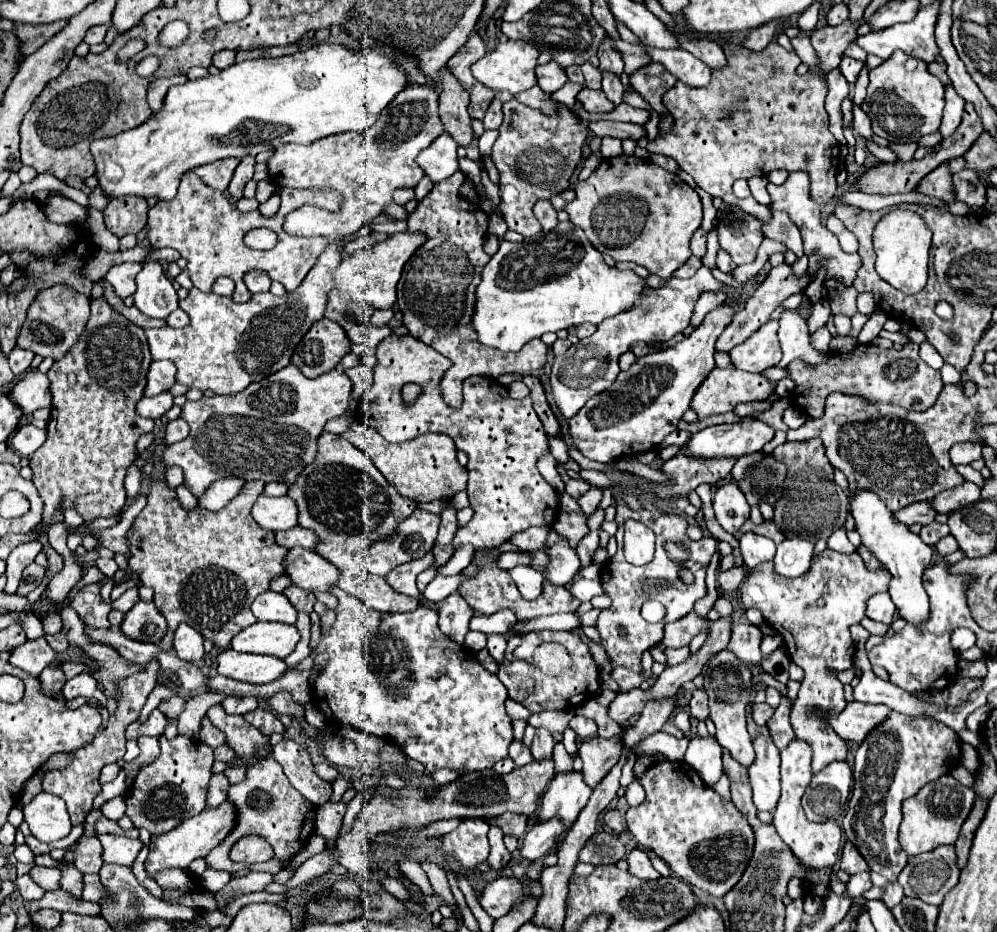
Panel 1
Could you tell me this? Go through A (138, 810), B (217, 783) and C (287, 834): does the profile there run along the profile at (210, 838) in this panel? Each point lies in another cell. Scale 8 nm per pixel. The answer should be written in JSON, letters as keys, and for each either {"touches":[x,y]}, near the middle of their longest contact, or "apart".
{"A":{"touches":[179,823]},"B":{"touches":[216,806]},"C":{"touches":[229,831]}}

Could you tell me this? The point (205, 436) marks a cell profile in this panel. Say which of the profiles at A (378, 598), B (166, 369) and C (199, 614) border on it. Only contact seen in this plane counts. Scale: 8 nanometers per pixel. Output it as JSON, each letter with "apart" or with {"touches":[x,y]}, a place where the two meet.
{"A":{"touches":[310,462]},"B":"apart","C":{"touches":[255,481]}}

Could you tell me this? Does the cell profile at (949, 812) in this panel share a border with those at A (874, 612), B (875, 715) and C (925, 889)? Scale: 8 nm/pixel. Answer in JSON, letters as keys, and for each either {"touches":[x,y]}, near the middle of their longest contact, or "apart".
{"A":"apart","B":"apart","C":{"touches":[922,853]}}

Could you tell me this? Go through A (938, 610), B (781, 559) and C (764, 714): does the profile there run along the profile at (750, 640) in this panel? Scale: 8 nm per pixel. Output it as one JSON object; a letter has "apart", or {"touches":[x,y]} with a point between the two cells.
{"A":"apart","B":"apart","C":"apart"}

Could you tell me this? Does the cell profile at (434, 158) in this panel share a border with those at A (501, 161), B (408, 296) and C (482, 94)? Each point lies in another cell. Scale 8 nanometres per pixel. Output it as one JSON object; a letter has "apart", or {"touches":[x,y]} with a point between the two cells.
{"A":"apart","B":{"touches":[447,178]},"C":"apart"}

